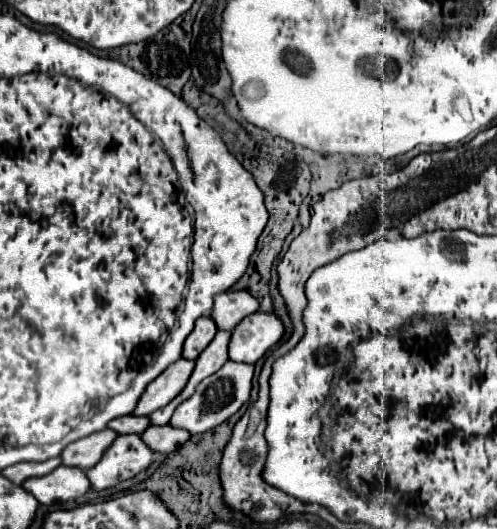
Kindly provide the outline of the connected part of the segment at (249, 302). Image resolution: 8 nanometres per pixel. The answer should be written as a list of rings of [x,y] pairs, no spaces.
[[[223,292],[215,296],[211,320],[219,330],[233,330],[245,316],[259,310],[259,302],[247,292]]]

